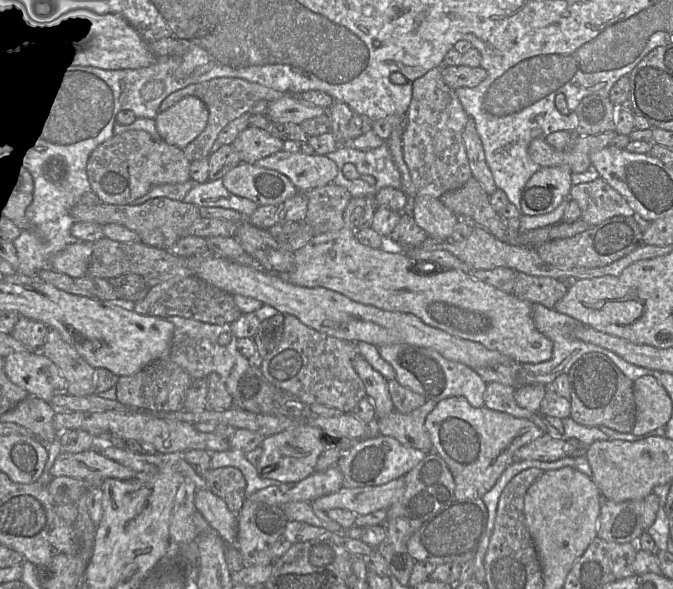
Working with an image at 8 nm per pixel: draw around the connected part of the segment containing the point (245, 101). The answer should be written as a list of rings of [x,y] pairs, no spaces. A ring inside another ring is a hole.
[[[214,78],[206,82],[190,84],[170,93],[160,103],[159,112],[167,110],[169,107],[186,96],[197,97],[206,105],[208,109],[208,122],[205,129],[193,141],[183,148],[185,157],[190,162],[193,162],[195,160],[208,157],[211,153],[211,148],[213,147],[214,142],[217,140],[221,130],[231,121],[240,117],[244,113],[249,112],[255,103],[260,100],[272,102],[283,97],[285,94],[287,93],[283,93],[281,91],[241,78]]]

